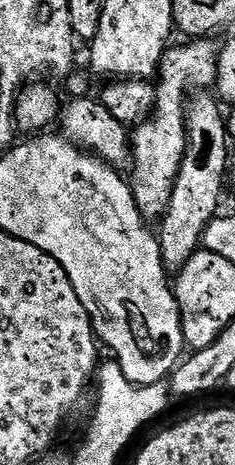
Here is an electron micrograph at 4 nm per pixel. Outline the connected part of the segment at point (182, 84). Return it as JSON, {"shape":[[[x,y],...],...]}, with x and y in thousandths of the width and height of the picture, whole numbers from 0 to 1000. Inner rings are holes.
{"shape":[[[821,82],[774,103],[723,101],[702,120],[685,127],[677,148],[677,170],[664,174],[668,224],[647,247],[613,262],[587,265],[557,284],[557,344],[583,353],[583,381],[557,387],[566,424],[591,443],[600,465],[621,477],[681,475],[702,462],[711,443],[728,434],[736,402],[762,374],[762,357],[787,338],[787,305],[796,299],[796,213],[787,204],[821,198],[834,189],[902,191],[923,176],[923,131],[932,127],[928,97],[906,97],[911,88],[889,82]]]}

